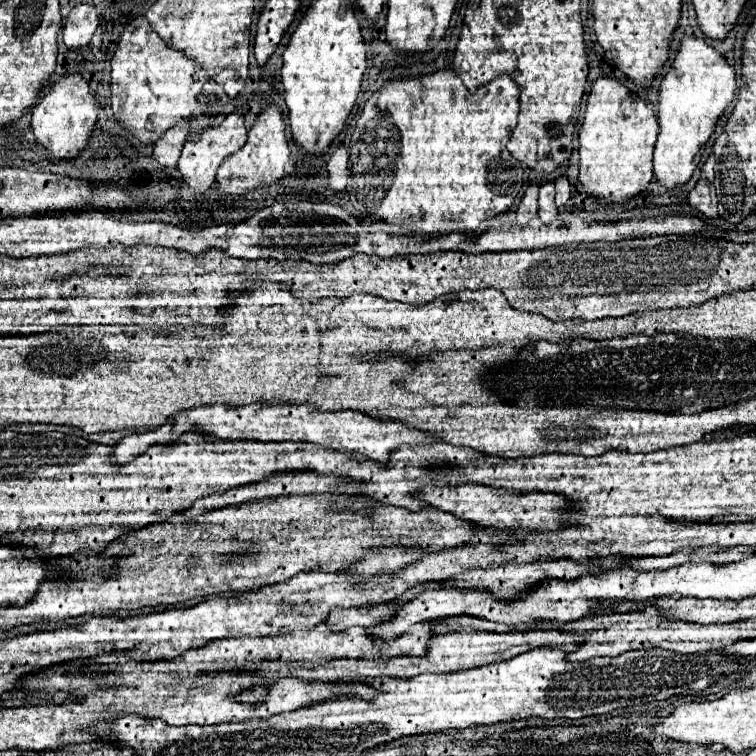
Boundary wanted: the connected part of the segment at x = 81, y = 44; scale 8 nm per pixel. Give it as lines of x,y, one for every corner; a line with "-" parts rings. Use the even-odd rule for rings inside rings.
78,3
70,9
64,25
64,43
68,49
84,49
98,27
98,15
94,3

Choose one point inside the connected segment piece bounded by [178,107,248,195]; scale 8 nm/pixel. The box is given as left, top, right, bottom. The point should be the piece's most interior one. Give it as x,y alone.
200,158

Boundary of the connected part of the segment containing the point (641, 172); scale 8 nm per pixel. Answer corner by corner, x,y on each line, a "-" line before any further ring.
600,75
590,89
584,123
578,133
578,167
586,193
598,197
602,203
622,203
642,193
654,177
652,151
656,135
658,121
652,103
634,95
616,77

